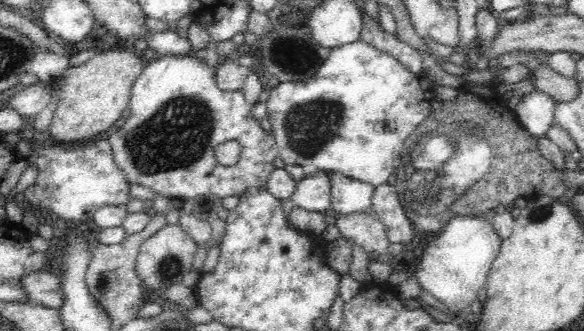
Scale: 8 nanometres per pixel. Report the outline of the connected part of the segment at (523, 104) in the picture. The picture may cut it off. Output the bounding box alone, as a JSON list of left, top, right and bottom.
[514,89,555,139]

